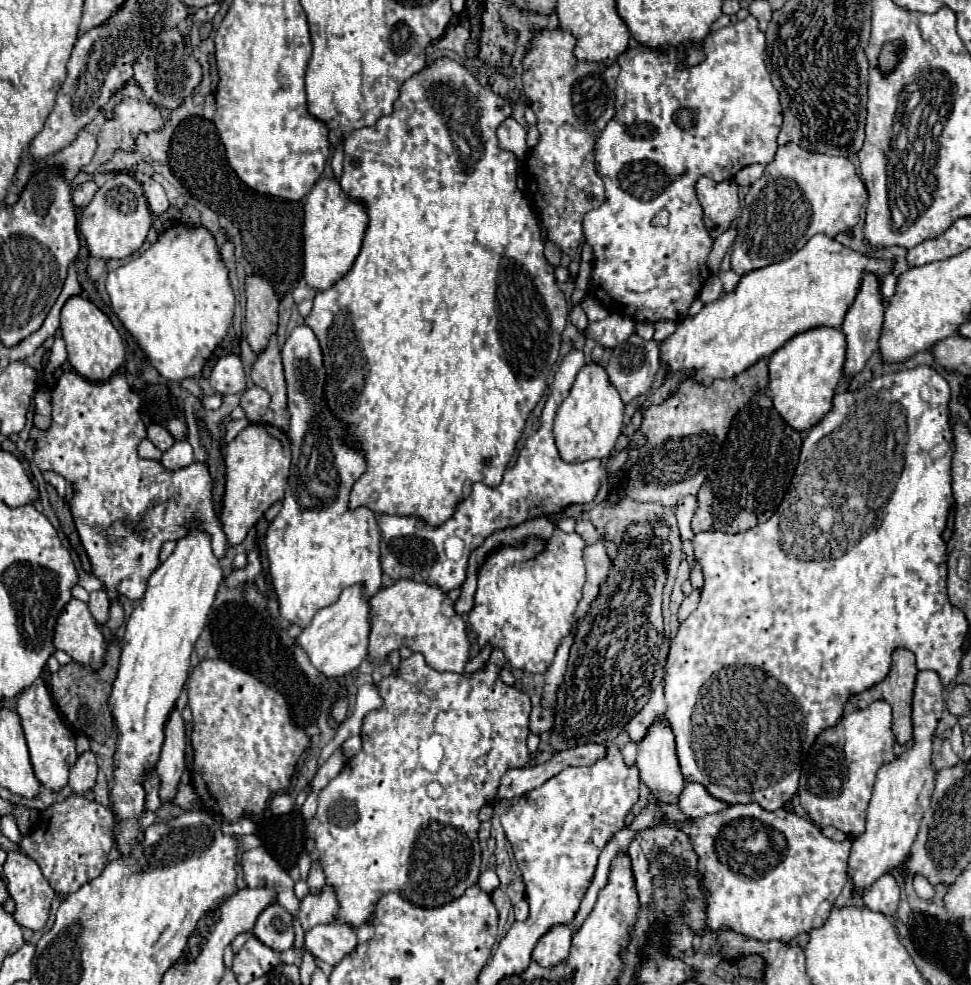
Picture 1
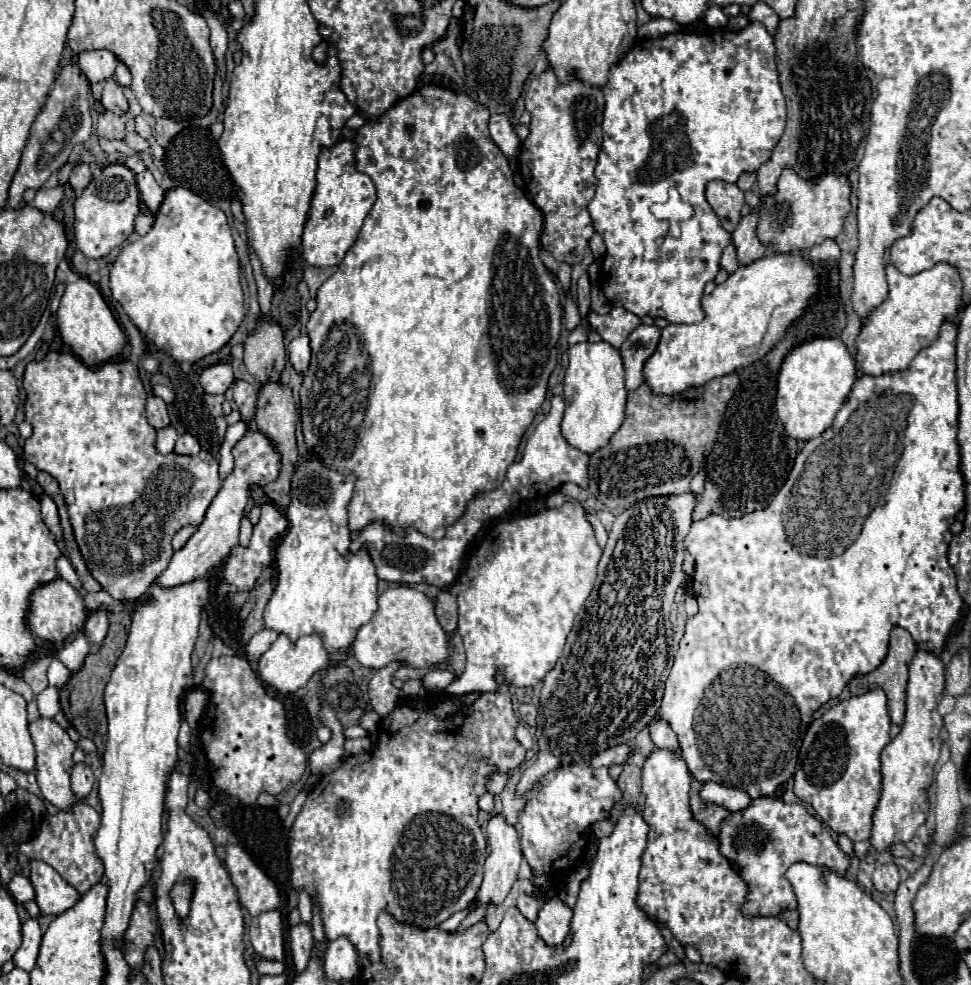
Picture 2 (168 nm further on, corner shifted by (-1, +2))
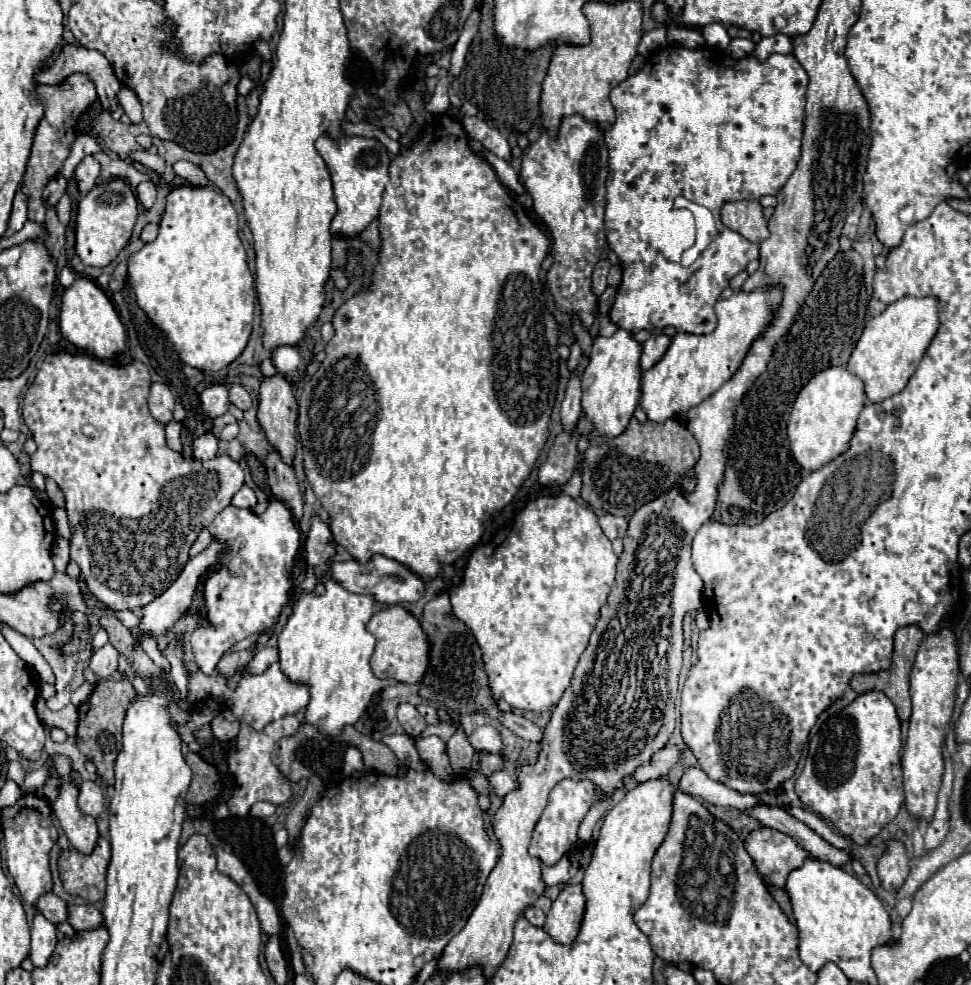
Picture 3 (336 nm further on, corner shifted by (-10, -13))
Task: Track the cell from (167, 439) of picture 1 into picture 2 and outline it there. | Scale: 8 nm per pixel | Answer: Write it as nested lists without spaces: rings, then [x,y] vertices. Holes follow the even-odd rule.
[[[148,394],[148,398],[146,398],[146,418],[148,418],[148,422],[150,422],[156,430],[168,426],[170,420],[168,420],[166,402],[164,402],[162,398],[154,396],[154,394]]]

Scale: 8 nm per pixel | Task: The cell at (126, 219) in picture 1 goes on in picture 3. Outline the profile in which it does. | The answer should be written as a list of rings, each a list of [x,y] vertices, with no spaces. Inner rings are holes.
[[[113,179],[109,183],[97,185],[79,201],[77,227],[75,227],[75,251],[81,261],[89,267],[107,267],[125,249],[133,235],[133,227],[139,215],[137,195],[131,185],[123,179]]]

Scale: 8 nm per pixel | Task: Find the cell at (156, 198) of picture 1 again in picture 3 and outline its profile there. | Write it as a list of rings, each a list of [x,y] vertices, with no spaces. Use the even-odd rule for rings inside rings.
[[[143,181],[137,185],[135,189],[137,193],[137,199],[139,203],[145,207],[145,209],[151,209],[153,203],[155,203],[155,197],[157,197],[157,189],[155,189],[155,183],[153,181]]]

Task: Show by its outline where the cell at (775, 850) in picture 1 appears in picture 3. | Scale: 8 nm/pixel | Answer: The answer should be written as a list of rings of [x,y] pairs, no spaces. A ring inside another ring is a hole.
[[[755,829],[745,839],[745,849],[767,885],[785,889],[791,871],[799,869],[805,859],[815,859],[795,839],[775,829]]]

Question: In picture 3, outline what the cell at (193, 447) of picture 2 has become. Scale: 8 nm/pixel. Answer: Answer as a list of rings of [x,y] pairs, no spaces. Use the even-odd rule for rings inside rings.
[[[207,433],[207,435],[197,437],[193,441],[193,457],[195,459],[207,461],[207,459],[213,459],[215,455],[217,455],[217,439],[215,439],[215,435]]]

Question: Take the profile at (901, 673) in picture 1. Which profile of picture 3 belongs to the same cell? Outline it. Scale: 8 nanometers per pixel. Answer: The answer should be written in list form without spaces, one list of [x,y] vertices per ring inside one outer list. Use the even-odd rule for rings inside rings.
[[[901,627],[897,633],[895,633],[895,651],[893,651],[893,663],[887,671],[879,673],[879,675],[855,675],[851,679],[851,689],[857,693],[857,695],[863,695],[863,693],[869,693],[869,691],[881,691],[885,693],[893,705],[897,707],[897,715],[901,721],[909,721],[911,717],[911,697],[909,697],[909,675],[911,675],[911,669],[913,669],[913,663],[915,663],[915,655],[917,655],[917,649],[921,645],[921,639],[923,639],[923,633],[919,627]]]

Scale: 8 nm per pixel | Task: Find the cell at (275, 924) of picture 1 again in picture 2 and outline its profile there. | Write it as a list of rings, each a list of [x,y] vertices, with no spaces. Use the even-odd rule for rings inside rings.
[[[270,910],[262,916],[256,916],[248,928],[248,934],[250,942],[254,940],[254,950],[258,956],[264,960],[284,960],[286,922],[280,910]]]

